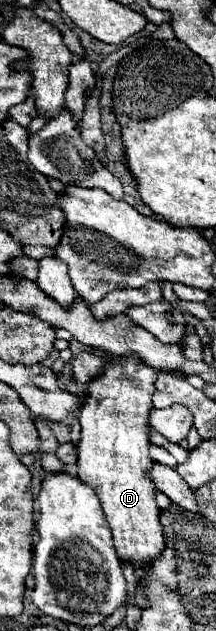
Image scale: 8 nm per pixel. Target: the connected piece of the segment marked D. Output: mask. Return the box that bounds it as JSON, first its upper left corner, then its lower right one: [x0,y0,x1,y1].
[77,355,163,573]

